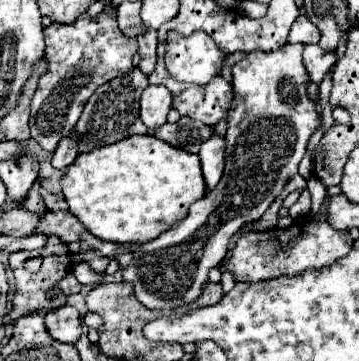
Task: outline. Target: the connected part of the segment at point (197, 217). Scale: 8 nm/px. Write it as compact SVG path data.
M284 44L284 46L280 46L280 48L274 50L274 52L250 52L250 54L246 54L238 64L234 64L234 68L232 68L234 100L232 100L232 106L230 106L230 110L228 110L228 130L226 130L226 136L224 136L224 138L226 138L226 168L224 168L222 180L218 182L218 186L214 188L214 192L210 192L210 196L204 196L204 198L200 198L198 202L194 202L194 204L190 206L190 212L188 212L188 216L186 216L184 220L180 220L178 224L174 224L170 230L162 232L158 238L150 240L148 244L136 248L136 250L134 250L134 262L122 270L124 280L134 284L134 294L138 294L138 300L140 300L146 308L172 310L172 308L178 308L178 306L182 306L182 304L186 304L186 302L194 302L194 300L200 296L202 284L206 284L206 280L208 280L208 270L214 268L214 266L218 266L218 264L222 262L222 258L224 258L224 254L226 254L226 250L228 250L228 240L230 240L230 236L232 236L244 222L254 222L254 220L258 220L258 218L268 210L268 206L278 198L278 194L284 190L284 186L288 184L288 180L290 180L294 174L298 174L298 164L300 164L300 160L302 160L302 156L304 156L304 152L306 152L306 144L308 144L310 136L312 136L312 134L318 130L318 126L320 126L320 114L316 112L316 104L314 104L312 100L308 100L308 96L306 96L308 72L306 72L306 68L304 68L304 64L302 64L302 50L304 50L302 44Z

